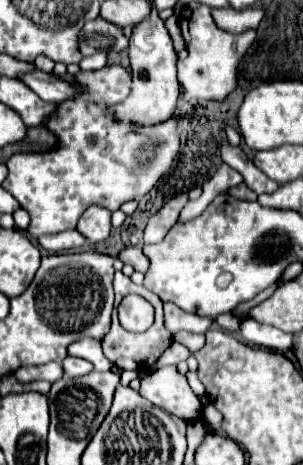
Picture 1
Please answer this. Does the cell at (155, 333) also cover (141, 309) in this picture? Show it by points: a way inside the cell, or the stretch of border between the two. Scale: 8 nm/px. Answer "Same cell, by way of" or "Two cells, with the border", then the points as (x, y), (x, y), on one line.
Two cells, with the border (132, 332), (142, 333), (152, 326), (155, 320), (155, 308), (139, 294), (133, 293), (128, 295)

